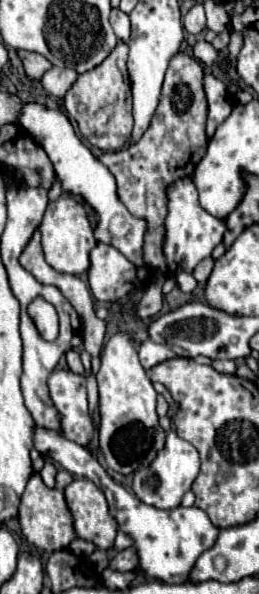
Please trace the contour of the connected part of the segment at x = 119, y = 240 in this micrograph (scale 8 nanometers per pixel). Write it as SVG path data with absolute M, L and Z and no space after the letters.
M24 103L20 113L18 113L18 123L32 133L34 137L40 139L42 149L48 153L50 161L54 163L56 175L62 183L64 193L74 193L80 195L96 213L98 213L98 227L94 231L96 239L102 243L114 245L118 251L126 255L128 261L132 261L138 269L138 283L146 285L148 283L148 265L142 259L142 243L144 243L144 233L146 233L146 221L136 219L128 213L128 209L118 201L116 197L116 181L112 173L92 155L92 151L78 139L72 123L68 117L58 111L58 109L48 109L40 103Z

